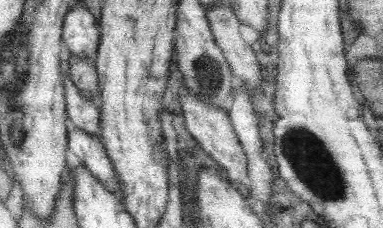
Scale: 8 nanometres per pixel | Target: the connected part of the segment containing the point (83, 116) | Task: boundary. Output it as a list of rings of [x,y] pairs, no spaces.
[[[62,75],[62,86],[68,124],[100,139],[100,136],[96,135],[96,131],[99,130],[97,101],[85,99],[68,76]]]

